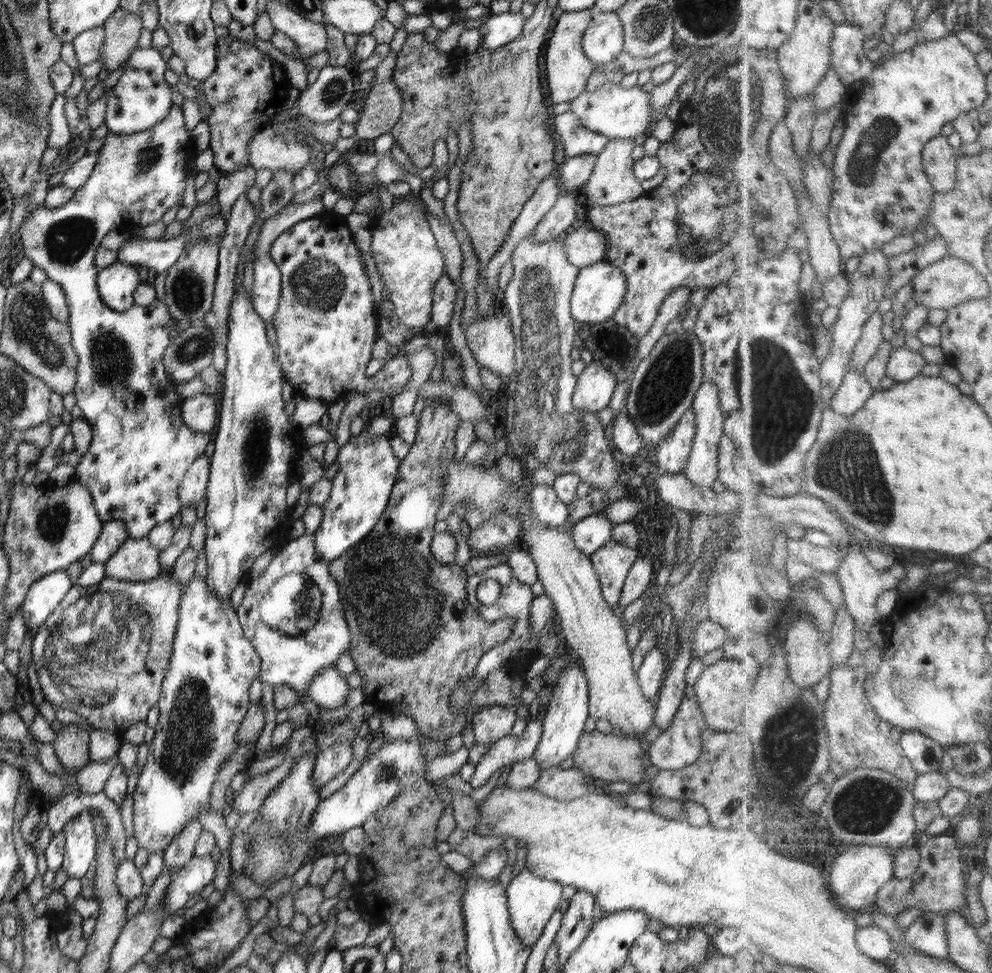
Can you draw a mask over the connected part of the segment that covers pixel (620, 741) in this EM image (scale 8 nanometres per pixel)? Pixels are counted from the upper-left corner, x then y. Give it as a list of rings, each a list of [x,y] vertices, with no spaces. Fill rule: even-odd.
[[[597,730],[584,731],[572,760],[575,762],[574,767],[586,773],[590,779],[600,778],[606,782],[623,780],[636,787],[644,782],[645,777],[644,766],[642,765],[643,746],[641,740],[630,736],[630,734],[626,734],[626,737],[618,737]]]

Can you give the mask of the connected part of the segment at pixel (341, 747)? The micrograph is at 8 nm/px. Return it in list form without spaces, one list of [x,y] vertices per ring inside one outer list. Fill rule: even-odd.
[[[334,743],[319,751],[313,764],[313,783],[318,791],[326,782],[340,774],[353,760],[352,747],[346,743]]]

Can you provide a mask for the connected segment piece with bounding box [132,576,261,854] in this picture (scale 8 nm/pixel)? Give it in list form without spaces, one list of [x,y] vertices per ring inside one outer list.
[[[192,577],[187,586],[183,588],[182,597],[180,598],[180,607],[178,607],[178,625],[176,625],[176,635],[174,635],[174,641],[172,642],[172,655],[170,656],[169,669],[166,676],[162,681],[160,698],[157,703],[159,710],[158,724],[154,728],[154,740],[149,745],[149,752],[146,760],[146,764],[140,772],[137,785],[132,794],[132,810],[133,810],[133,824],[134,824],[134,836],[138,847],[146,849],[150,853],[161,853],[168,847],[168,844],[172,842],[172,839],[182,832],[182,829],[193,818],[200,816],[201,812],[205,809],[211,810],[210,793],[213,789],[214,783],[217,781],[218,771],[221,769],[222,763],[230,758],[230,755],[239,747],[236,741],[236,731],[240,726],[240,723],[244,720],[246,712],[248,711],[250,704],[253,700],[253,696],[250,692],[250,686],[256,676],[259,676],[260,672],[260,656],[256,653],[256,649],[250,643],[249,639],[243,634],[243,630],[240,626],[238,616],[236,616],[235,609],[225,602],[222,602],[216,594],[212,594],[204,579],[200,577]]]

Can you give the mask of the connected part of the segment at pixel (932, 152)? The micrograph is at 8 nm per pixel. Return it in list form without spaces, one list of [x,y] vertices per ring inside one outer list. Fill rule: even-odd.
[[[938,136],[926,145],[925,166],[937,192],[947,193],[957,188],[960,152],[948,140]]]

